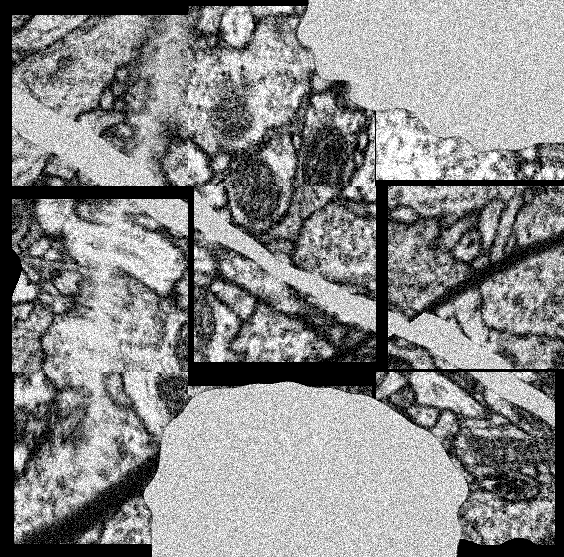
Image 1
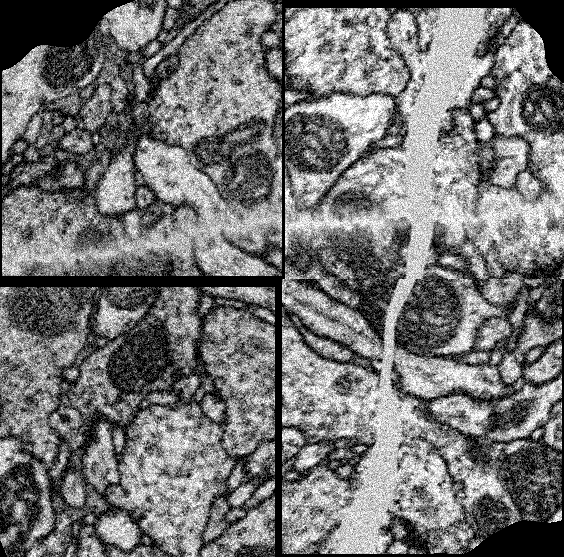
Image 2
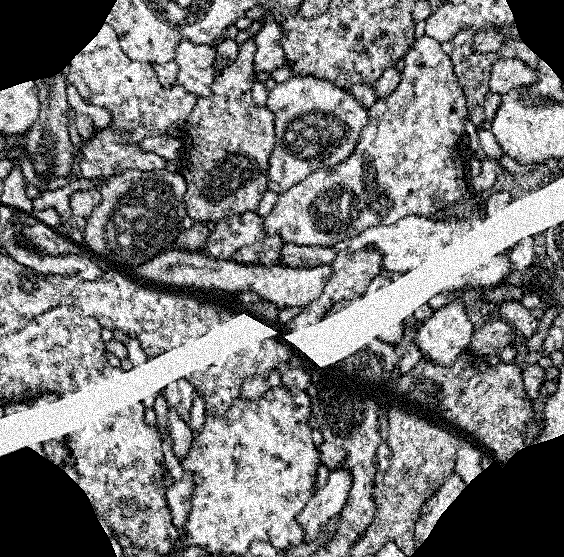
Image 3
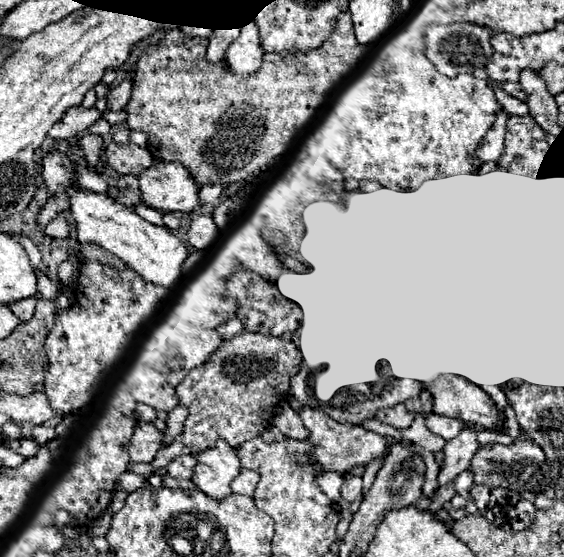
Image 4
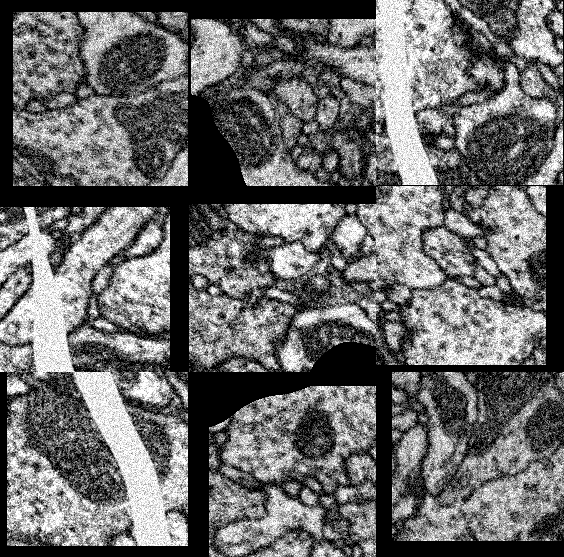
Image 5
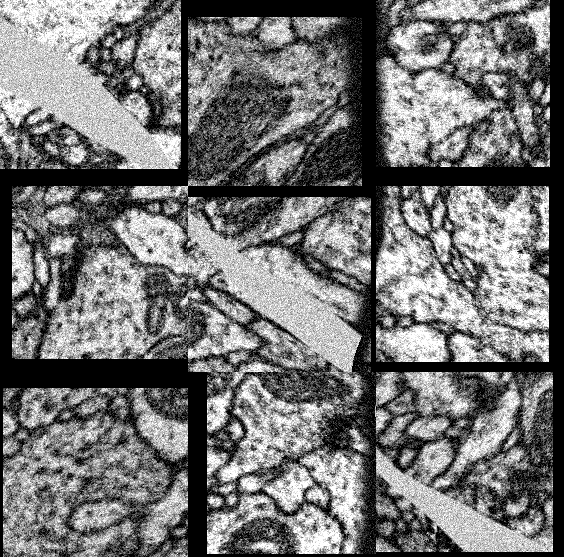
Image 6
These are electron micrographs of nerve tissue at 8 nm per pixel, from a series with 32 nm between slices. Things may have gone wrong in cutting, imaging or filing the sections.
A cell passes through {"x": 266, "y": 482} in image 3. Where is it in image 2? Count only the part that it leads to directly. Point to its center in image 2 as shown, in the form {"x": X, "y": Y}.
{"x": 173, "y": 464}

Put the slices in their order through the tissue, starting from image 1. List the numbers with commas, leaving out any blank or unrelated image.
1, 4, 3, 6, 2, 5

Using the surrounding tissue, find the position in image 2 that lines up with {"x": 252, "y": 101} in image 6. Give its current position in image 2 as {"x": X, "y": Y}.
{"x": 39, "y": 307}

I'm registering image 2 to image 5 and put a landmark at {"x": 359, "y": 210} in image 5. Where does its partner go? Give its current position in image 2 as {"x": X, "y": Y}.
{"x": 146, "y": 546}

